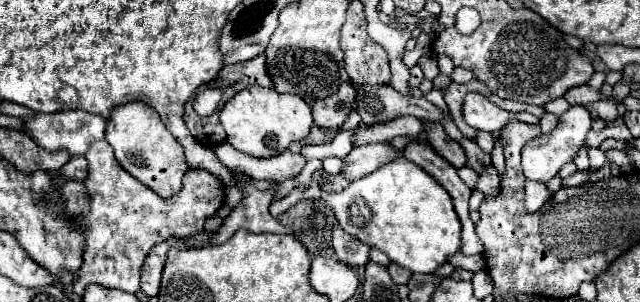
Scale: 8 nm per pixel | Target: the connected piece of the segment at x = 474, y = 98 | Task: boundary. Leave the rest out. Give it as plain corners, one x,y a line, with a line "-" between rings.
468,93
464,99
464,121
478,129
493,133
500,131
510,119
538,125
539,119
529,112
511,113
496,107
494,103
484,99
480,93

